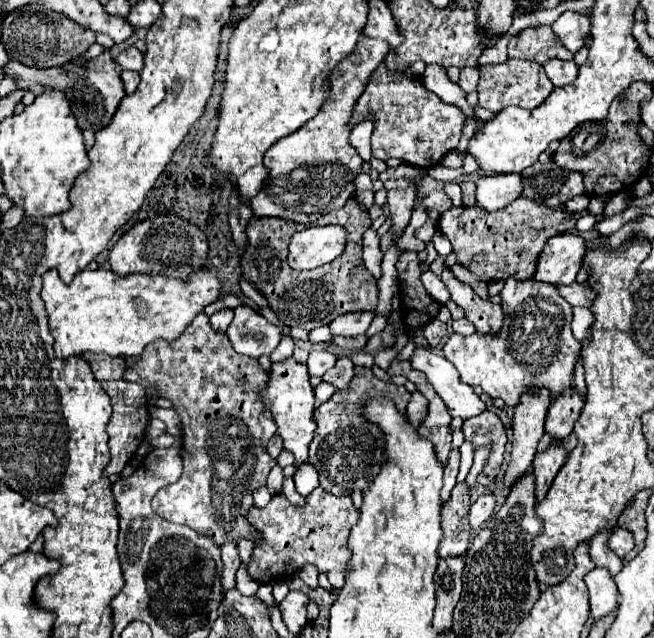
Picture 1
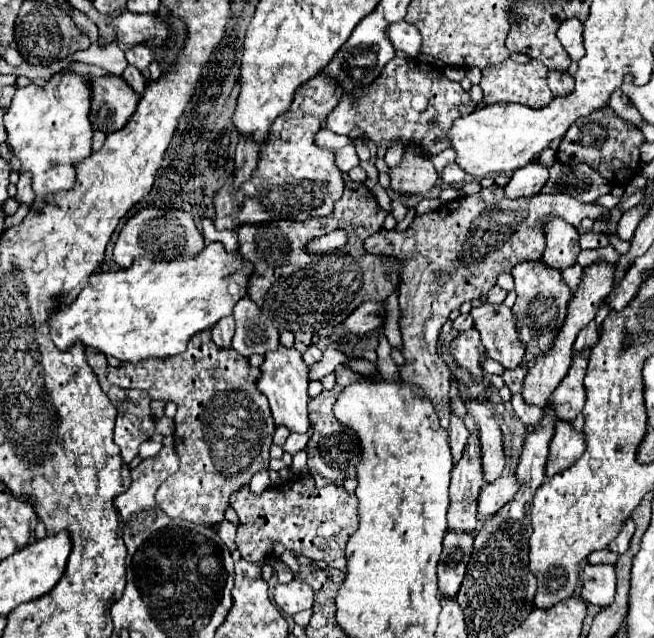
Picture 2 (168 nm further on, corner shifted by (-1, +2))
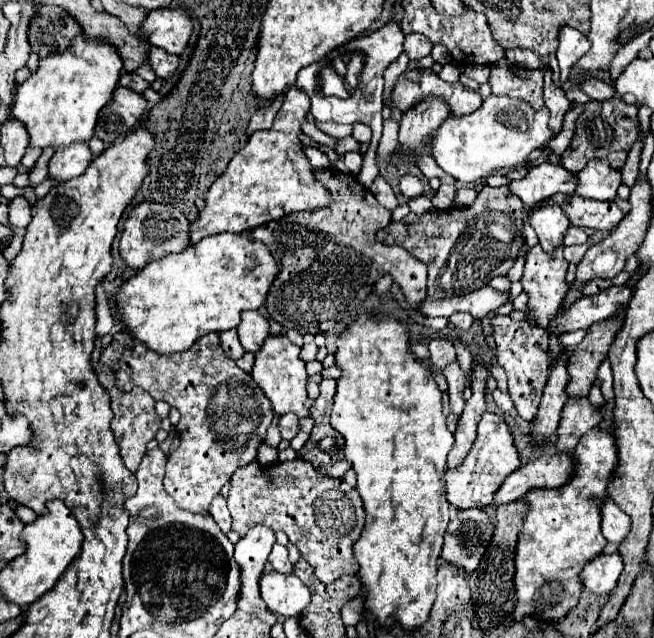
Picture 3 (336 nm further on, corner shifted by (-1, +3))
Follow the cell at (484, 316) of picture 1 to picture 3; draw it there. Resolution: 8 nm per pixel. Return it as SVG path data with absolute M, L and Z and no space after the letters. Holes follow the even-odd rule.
M495 314L491 318L491 330L493 330L493 340L495 340L495 356L499 366L503 366L503 370L509 376L509 394L511 400L515 402L515 410L519 412L519 416L523 420L533 420L541 394L543 394L543 386L547 382L549 376L549 358L547 358L547 338L543 328L533 326L529 322L515 322L511 316L503 316L503 314Z

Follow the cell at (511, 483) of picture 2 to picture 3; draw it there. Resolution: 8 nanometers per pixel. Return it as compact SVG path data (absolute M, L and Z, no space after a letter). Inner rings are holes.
M541 454L537 460L517 468L505 478L493 496L493 504L509 504L523 498L531 488L559 488L573 474L573 458L569 454Z

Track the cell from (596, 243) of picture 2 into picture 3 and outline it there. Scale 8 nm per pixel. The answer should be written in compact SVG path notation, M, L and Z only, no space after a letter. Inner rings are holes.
M571 226L565 234L565 246L573 246L573 244L585 244L589 240L587 232L583 228L575 228Z

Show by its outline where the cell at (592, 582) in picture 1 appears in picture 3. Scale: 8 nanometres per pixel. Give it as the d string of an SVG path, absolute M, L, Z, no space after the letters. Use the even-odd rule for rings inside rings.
M617 552L611 556L601 554L581 570L581 584L591 594L609 596L611 590L617 586L621 572L623 572L623 562Z

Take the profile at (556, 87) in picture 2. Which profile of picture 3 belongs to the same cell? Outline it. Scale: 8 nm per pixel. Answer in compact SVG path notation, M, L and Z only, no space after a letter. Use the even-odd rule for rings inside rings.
M545 70L545 106L547 106L549 112L551 112L549 124L551 124L553 132L557 134L557 132L561 130L565 112L571 108L571 102L567 100L565 90L561 90L559 86L555 86L555 82L553 82L549 70Z

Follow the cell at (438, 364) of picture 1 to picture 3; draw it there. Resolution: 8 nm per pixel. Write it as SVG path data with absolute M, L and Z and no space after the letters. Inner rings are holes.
M499 414L483 416L479 422L479 428L477 428L477 440L475 440L467 460L459 468L445 472L447 500L453 506L457 506L459 510L475 508L475 506L489 506L499 484L505 480L507 474L515 472L515 468L519 468L519 464L521 464L519 454L517 454L517 448L513 444L513 438L511 438L511 432L509 432L505 420Z

